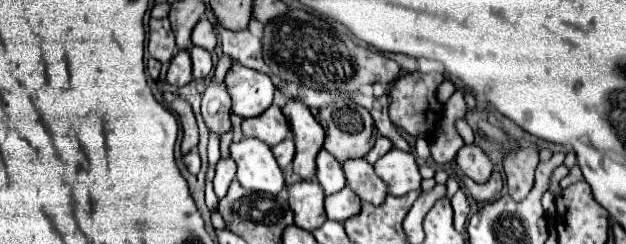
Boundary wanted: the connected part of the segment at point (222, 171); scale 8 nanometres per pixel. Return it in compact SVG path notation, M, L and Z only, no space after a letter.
M230 156L228 158L220 158L218 164L216 164L216 176L214 176L214 192L216 192L218 198L226 196L228 186L234 180L234 176L236 176L234 160Z

